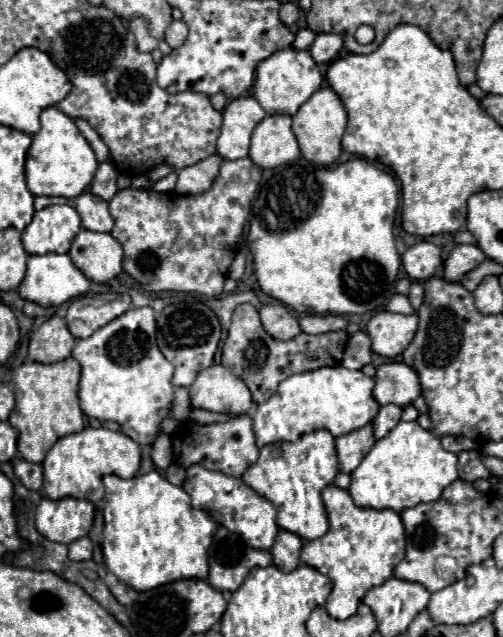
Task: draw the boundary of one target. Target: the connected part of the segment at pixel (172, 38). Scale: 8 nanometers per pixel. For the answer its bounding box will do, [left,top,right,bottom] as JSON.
[166,22,188,48]

